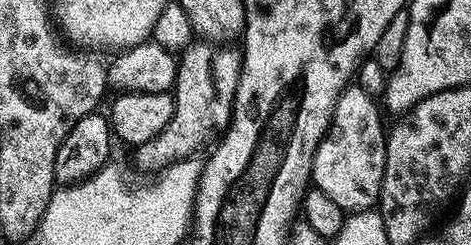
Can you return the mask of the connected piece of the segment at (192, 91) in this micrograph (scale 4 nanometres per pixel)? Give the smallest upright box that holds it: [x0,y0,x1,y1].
[134,43,241,175]

